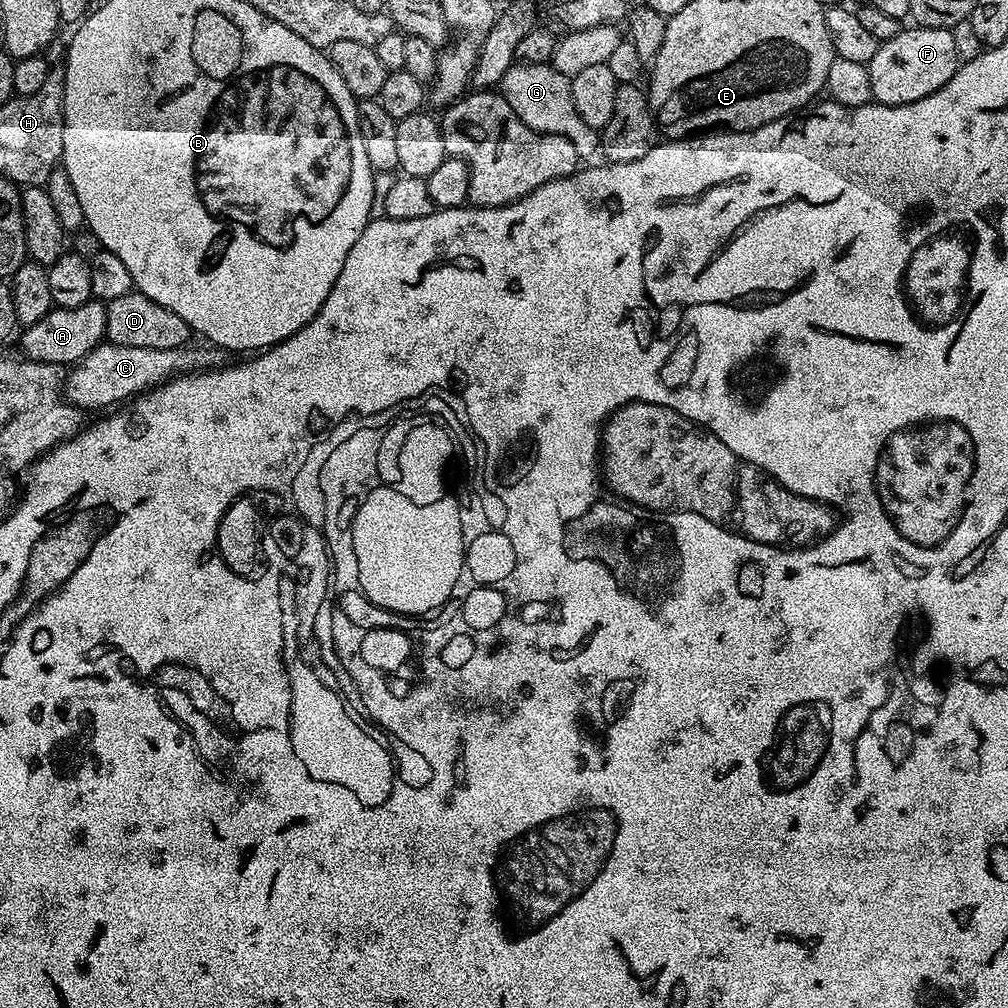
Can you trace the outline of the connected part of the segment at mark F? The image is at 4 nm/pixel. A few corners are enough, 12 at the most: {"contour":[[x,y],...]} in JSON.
{"contour":[[908,26],[868,65],[878,104],[909,104],[956,73],[952,30]]}

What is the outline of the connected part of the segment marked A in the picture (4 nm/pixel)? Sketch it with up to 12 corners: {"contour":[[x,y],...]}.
{"contour":[[53,307],[23,329],[29,360],[71,366],[106,340],[107,307]]}

